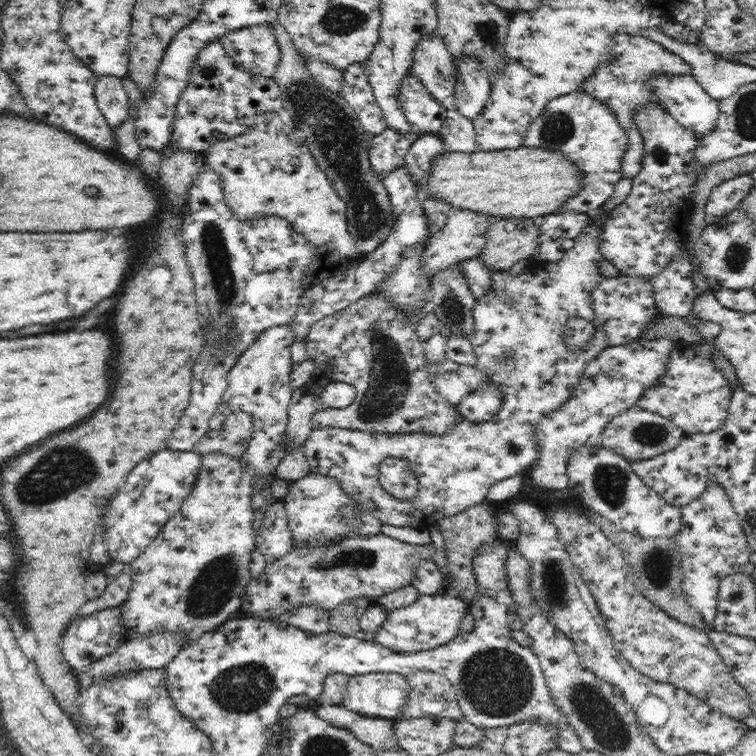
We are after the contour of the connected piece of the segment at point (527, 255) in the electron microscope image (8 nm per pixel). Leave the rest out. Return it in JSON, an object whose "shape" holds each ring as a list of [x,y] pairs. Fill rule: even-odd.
{"shape":[[[503,218],[490,225],[486,230],[486,244],[480,254],[489,272],[494,270],[510,271],[510,268],[524,259],[532,259],[541,243],[540,227],[531,218]]]}

